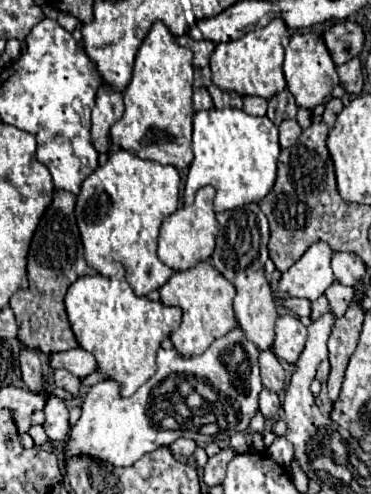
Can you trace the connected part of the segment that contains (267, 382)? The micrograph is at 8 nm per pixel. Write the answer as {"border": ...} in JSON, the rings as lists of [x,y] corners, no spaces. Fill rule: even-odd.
{"border":[[[263,350],[259,354],[259,368],[261,368],[261,384],[263,388],[283,394],[285,392],[285,370],[281,368],[279,360],[271,350]]]}

